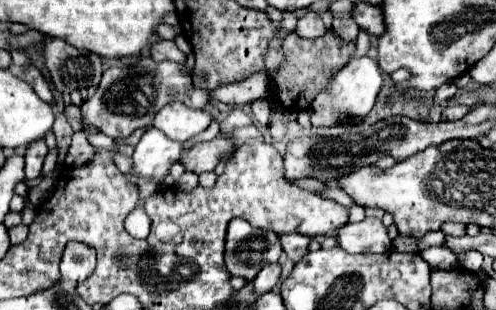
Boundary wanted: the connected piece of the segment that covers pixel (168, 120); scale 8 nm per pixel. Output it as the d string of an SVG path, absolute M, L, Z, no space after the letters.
M171 102L155 114L153 126L163 130L171 140L187 142L195 134L203 132L211 124L211 120L211 114L205 110L189 108L183 102Z

